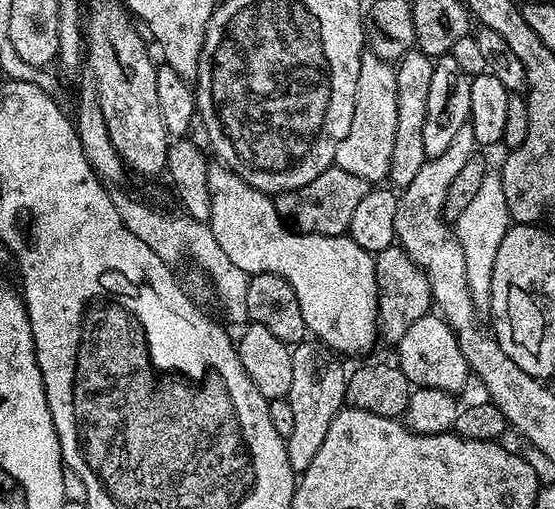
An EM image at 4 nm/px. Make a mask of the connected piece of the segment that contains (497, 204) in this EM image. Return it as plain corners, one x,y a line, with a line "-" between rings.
489,172
486,180
482,180
482,185
478,187
478,193
472,197
469,206
454,223
456,239
458,244
462,244
462,256
466,256
466,284
478,308
491,307
494,260
498,257
498,247
501,246
502,236
506,236
509,225
506,192
502,192
502,180
499,173

